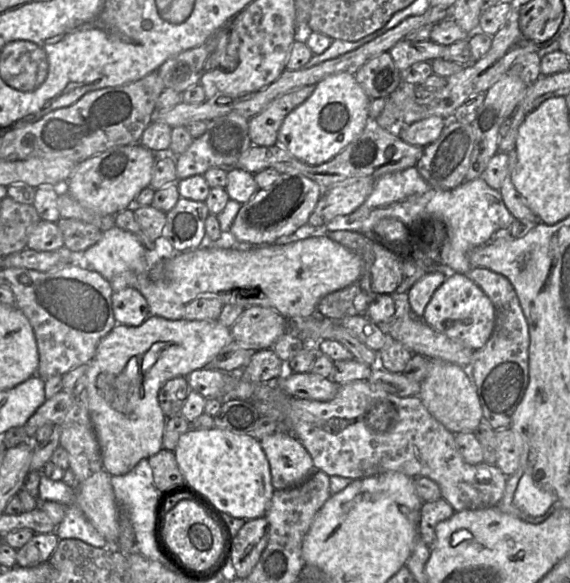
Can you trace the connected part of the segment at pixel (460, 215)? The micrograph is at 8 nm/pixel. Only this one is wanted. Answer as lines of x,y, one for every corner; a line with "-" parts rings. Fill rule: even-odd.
410,167
378,178
372,193
358,209
333,218
325,226
328,231
353,231
376,239
379,237
373,232
374,227
383,218
394,218
410,227
423,241
427,253
440,258
451,272
465,275
472,269
468,252
487,244
498,230
516,220
504,204
500,191
491,188
483,178
442,190
428,184
416,167

